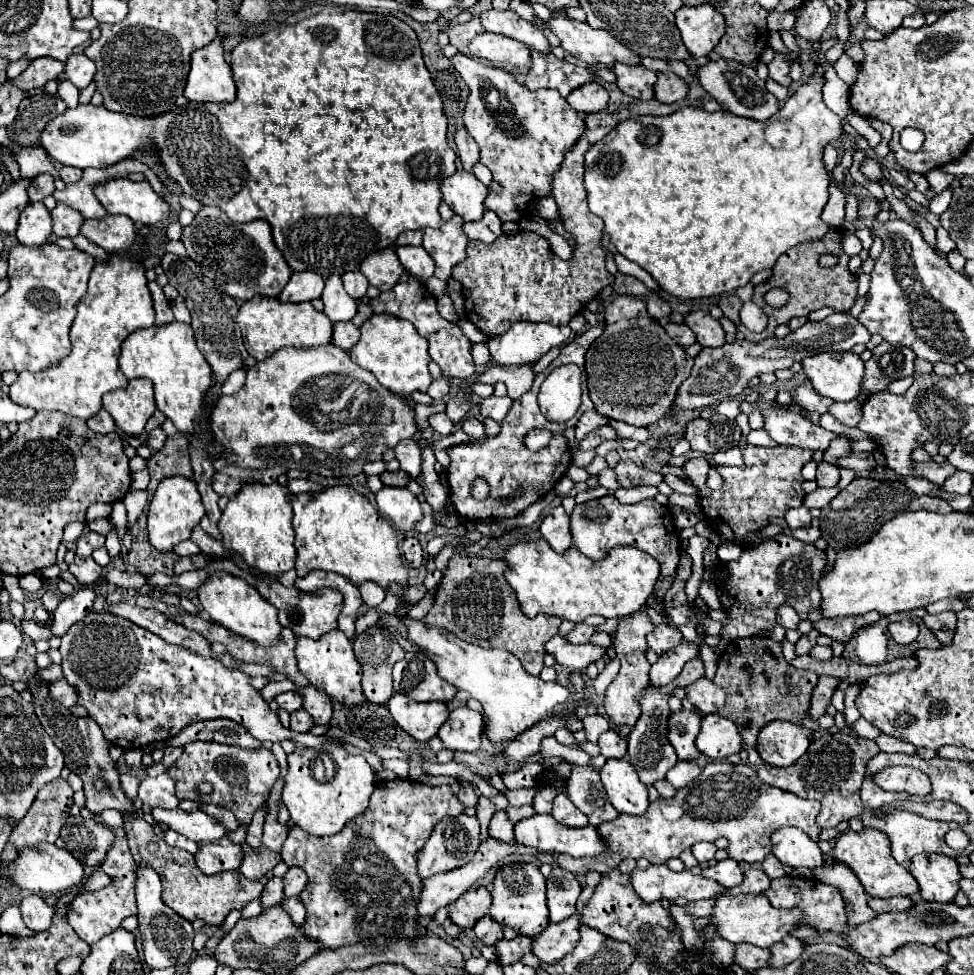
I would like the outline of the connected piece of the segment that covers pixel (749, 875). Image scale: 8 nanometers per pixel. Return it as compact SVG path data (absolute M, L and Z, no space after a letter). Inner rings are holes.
M748 869L746 873L744 873L744 881L740 883L740 885L736 885L736 887L732 887L732 889L728 889L726 893L728 895L748 895L748 893L762 893L762 891L766 891L768 889L768 885L770 885L770 879L768 879L768 875L762 871L762 869Z

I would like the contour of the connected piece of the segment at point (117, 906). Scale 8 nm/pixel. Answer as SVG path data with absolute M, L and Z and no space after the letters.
M124 835L116 837L114 847L108 851L108 857L100 867L102 867L102 871L106 871L106 875L112 877L112 883L108 887L100 889L100 891L82 893L68 905L68 923L74 927L78 937L84 939L88 945L94 945L104 935L118 929L120 923L126 917L136 915L136 893L134 893L136 863L134 863L134 859L130 855L130 849L128 849L128 843L126 843Z

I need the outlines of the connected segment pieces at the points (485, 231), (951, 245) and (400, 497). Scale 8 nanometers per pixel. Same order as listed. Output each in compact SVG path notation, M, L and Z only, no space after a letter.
M484 211L484 217L480 221L468 221L464 223L464 233L470 239L478 239L482 243L492 243L498 235L502 235L502 221L494 211Z
M938 227L938 233L936 233L936 249L940 249L944 255L956 249L956 243L948 237L948 233L942 227Z
M382 487L376 493L376 505L402 531L412 531L414 523L422 519L422 507L406 487Z

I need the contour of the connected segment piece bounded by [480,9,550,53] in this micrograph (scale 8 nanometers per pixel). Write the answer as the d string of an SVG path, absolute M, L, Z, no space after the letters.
M490 9L490 11L484 11L480 19L482 19L484 29L490 33L500 33L500 35L526 43L530 49L536 49L540 53L550 53L550 43L544 37L544 33L536 25L520 19L512 11Z

